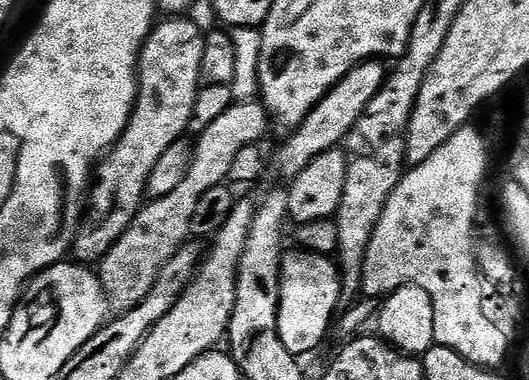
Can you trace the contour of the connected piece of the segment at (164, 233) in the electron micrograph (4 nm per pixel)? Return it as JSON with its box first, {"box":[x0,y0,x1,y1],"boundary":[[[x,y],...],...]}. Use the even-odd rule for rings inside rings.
{"box":[102,100,272,315],"boundary":[[[255,100],[235,102],[228,112],[224,112],[224,116],[216,116],[216,120],[212,120],[212,124],[199,133],[202,135],[194,146],[194,159],[188,168],[188,176],[184,176],[183,182],[173,192],[168,192],[168,196],[147,201],[118,243],[102,257],[102,287],[106,293],[107,307],[115,315],[136,308],[136,304],[140,304],[140,300],[152,292],[152,284],[156,284],[160,268],[168,264],[172,256],[176,256],[180,247],[187,245],[191,237],[190,221],[204,192],[223,185],[230,177],[232,160],[236,160],[243,148],[259,145],[269,130],[272,130],[272,119],[261,101]]]}

